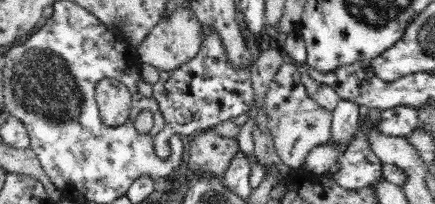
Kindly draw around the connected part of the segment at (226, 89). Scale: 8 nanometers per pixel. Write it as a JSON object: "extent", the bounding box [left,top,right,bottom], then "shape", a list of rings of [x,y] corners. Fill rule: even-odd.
{"extent":[153,35,254,156],"shape":[[[207,35],[203,46],[191,62],[185,63],[173,74],[163,72],[153,86],[153,100],[163,115],[164,126],[154,138],[158,156],[169,156],[169,139],[173,136],[191,136],[199,130],[211,129],[219,122],[237,118],[254,104],[254,89],[250,70],[236,72],[225,57],[225,49],[217,35]]]}

